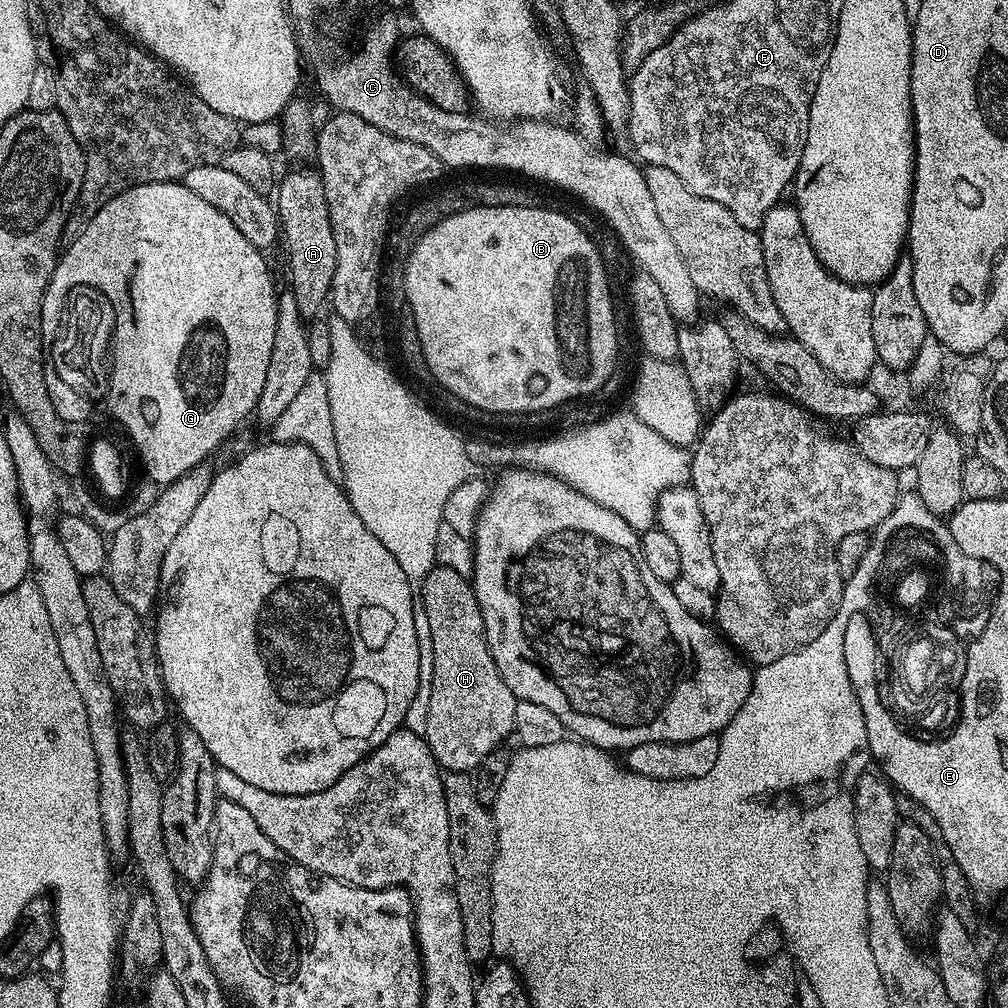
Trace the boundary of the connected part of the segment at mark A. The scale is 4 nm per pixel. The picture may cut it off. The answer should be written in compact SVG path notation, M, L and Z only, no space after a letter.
M296 166L285 177L283 175L277 185L274 207L288 248L290 291L294 294L300 316L305 320L315 319L329 299L337 266L337 246L333 226L330 225L325 186L319 171L310 166Z

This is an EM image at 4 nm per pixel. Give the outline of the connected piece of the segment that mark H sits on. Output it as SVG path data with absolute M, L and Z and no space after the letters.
M439 566L432 568L418 585L418 600L422 605L422 619L430 622L430 642L434 642L434 682L426 694L428 713L424 716L422 732L441 769L471 773L479 769L486 754L501 747L505 743L504 739L513 735L517 698L510 686L502 682L498 666L494 666L494 658L484 633L482 610L478 610L478 598L469 577L458 574L458 570Z

